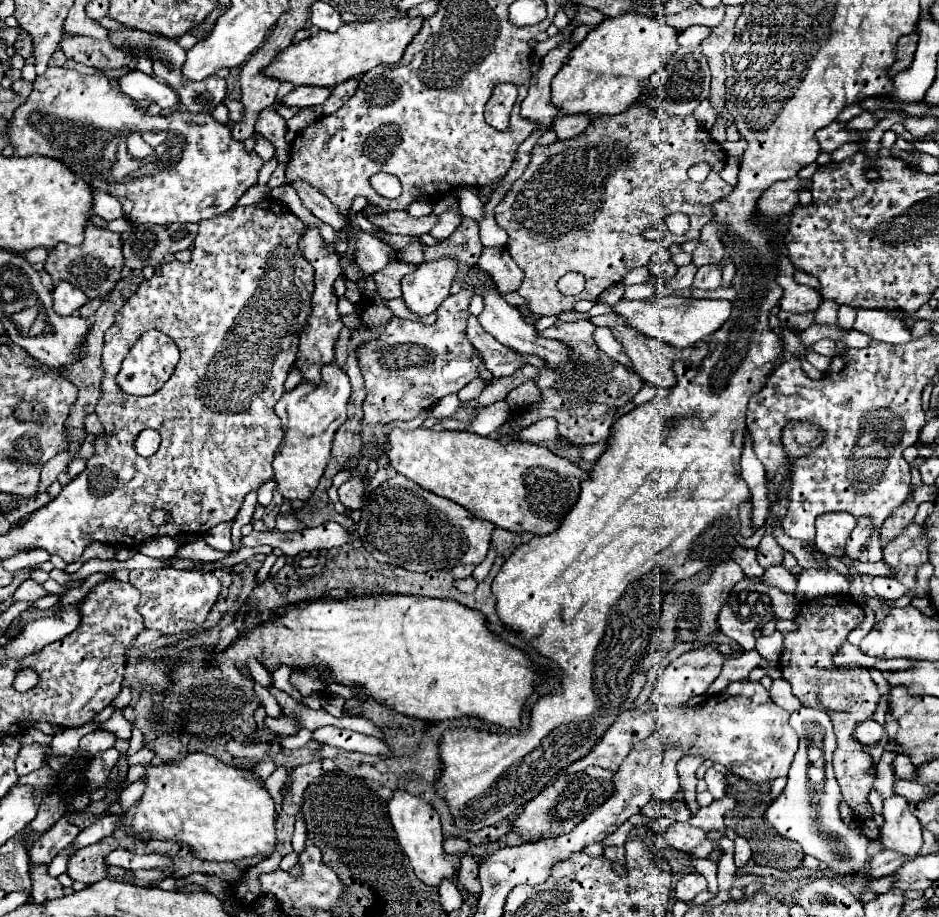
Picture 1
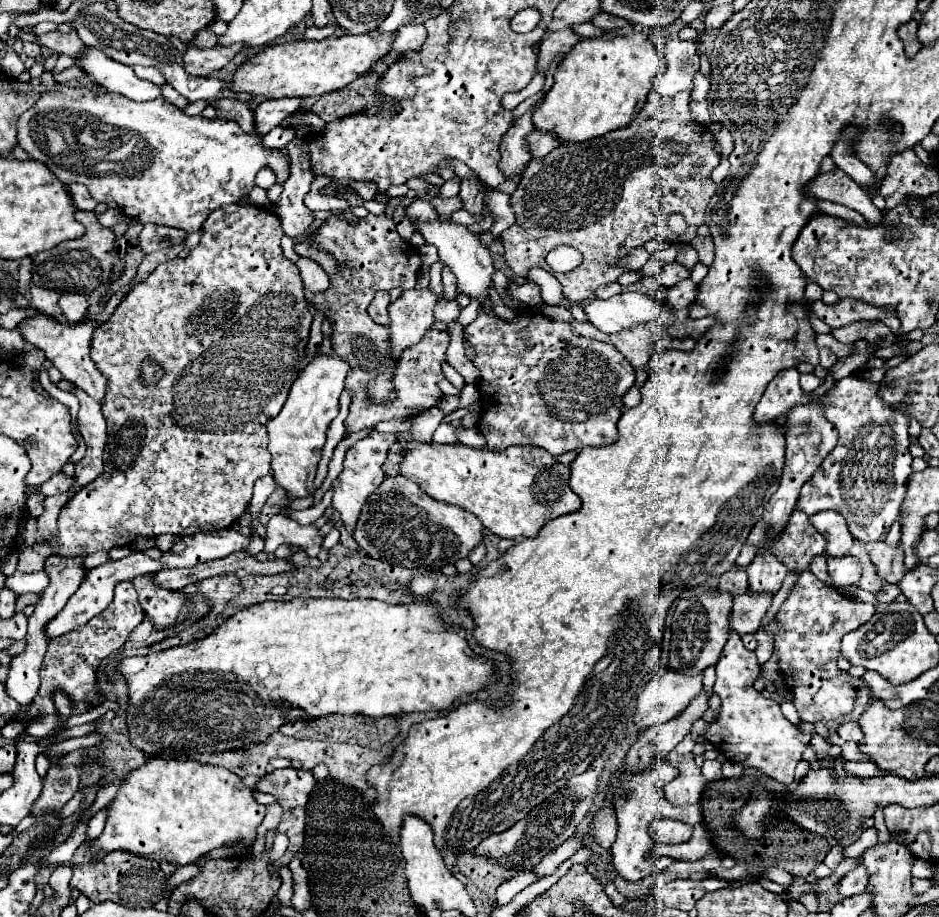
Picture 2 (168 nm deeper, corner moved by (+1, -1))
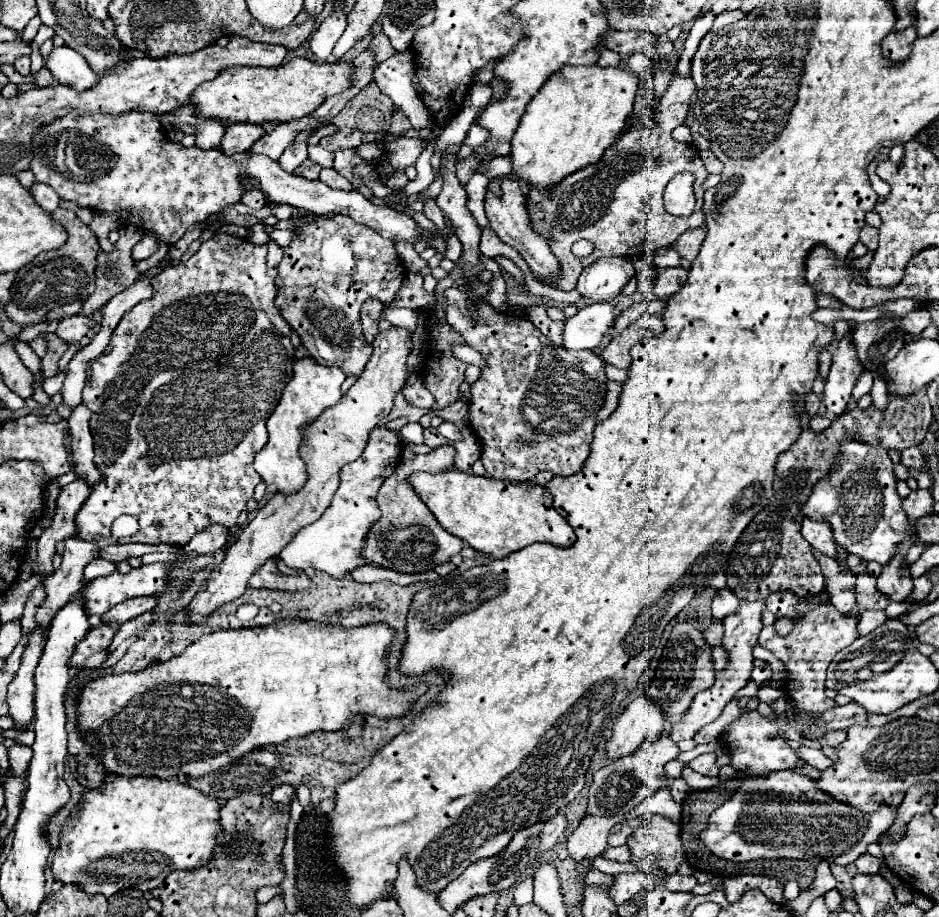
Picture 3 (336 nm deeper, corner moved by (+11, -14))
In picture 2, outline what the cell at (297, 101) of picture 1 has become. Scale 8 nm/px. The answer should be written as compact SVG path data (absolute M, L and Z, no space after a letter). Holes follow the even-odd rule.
M267 99L255 107L255 125L257 133L265 135L273 127L283 125L283 121L301 109L303 99Z

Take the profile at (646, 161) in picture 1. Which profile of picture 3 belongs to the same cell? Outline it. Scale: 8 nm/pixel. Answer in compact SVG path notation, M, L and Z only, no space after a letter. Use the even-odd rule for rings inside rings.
M677 74L655 108L655 128L647 128L643 124L633 126L617 140L617 144L613 144L613 148L609 148L609 152L605 152L601 164L593 164L589 168L583 168L581 172L575 172L573 176L567 176L549 194L527 194L525 206L529 218L533 220L533 228L545 234L555 258L563 268L563 276L555 282L555 288L573 290L577 286L581 270L593 264L597 258L631 258L647 248L659 250L671 246L685 230L705 224L703 200L697 202L695 212L687 218L677 218L663 206L663 190L675 174L691 172L695 176L693 186L701 186L707 178L707 170L699 158L699 150L689 144L681 144L671 136L671 132L685 122L693 92L693 80ZM583 238L595 244L595 252L587 258L577 258L571 254L571 244Z

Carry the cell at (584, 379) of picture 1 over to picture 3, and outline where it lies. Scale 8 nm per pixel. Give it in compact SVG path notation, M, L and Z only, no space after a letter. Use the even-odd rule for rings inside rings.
M451 286L445 290L445 320L449 322L449 326L453 326L457 332L461 332L461 336L465 336L465 342L479 350L485 360L489 362L489 368L485 368L479 376L479 380L471 386L471 410L469 410L469 426L471 430L477 434L477 438L481 440L481 446L483 446L483 454L481 454L481 462L485 464L487 468L487 474L491 478L497 478L497 480L507 480L507 482L523 482L523 480L533 480L537 472L541 470L549 470L553 474L561 474L561 476L569 476L569 474L575 474L577 470L581 470L583 462L587 460L589 456L589 444L593 440L593 430L595 430L595 424L597 424L597 412L599 408L603 406L603 400L605 400L605 382L607 382L607 376L603 372L603 360L597 358L591 350L565 350L561 346L555 346L545 334L541 334L539 328L533 326L533 322L525 316L519 316L519 314L509 314L509 312L499 312L495 308L481 308L481 320L475 322L473 316L467 316L469 314L469 308L465 308L465 292L457 286ZM517 438L525 438L525 440L533 440L535 444L529 444L529 448L521 448L517 444Z

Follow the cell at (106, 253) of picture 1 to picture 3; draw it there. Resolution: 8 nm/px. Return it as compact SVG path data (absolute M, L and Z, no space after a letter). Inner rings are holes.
M57 208L49 216L67 230L69 238L67 238L65 246L61 246L57 250L41 252L35 260L31 260L21 270L17 270L15 282L11 286L11 300L5 304L5 314L11 322L15 322L23 328L45 322L47 312L55 310L57 306L71 304L71 302L85 302L85 296L89 296L89 292L93 292L93 272L97 266L95 256L99 252L97 236L71 210Z

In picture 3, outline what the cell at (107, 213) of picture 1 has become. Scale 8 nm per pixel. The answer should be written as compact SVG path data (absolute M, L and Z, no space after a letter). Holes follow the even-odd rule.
M35 182L35 184L29 188L29 192L33 194L35 202L37 202L45 212L53 212L53 210L59 206L59 202L61 202L61 198L59 198L59 196L53 192L53 188L49 188L47 184Z

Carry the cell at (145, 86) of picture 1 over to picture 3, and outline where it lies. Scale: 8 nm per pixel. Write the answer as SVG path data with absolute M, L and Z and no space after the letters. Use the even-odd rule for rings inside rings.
M53 48L45 60L45 68L51 72L57 84L67 84L75 90L91 88L97 82L97 74L89 68L87 60L73 48Z

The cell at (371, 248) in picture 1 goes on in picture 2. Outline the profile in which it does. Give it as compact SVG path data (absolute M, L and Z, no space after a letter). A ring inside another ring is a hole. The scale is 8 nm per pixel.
M217 99L213 103L213 107L217 109L217 117L221 119L235 119L239 123L239 127L249 133L249 135L257 135L257 127L255 127L255 117L253 117L253 109L249 107L247 101L239 101L239 99Z

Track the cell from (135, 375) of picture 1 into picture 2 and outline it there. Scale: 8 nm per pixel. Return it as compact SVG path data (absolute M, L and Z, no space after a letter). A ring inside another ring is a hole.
M145 359L145 361L141 363L139 381L141 381L143 385L155 385L155 383L159 383L161 379L163 379L163 367L161 367L157 361L153 361L153 359Z

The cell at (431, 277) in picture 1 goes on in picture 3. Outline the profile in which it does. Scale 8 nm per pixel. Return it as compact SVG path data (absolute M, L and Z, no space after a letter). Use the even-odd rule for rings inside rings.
M391 328L375 336L373 354L363 374L335 406L321 412L317 420L311 422L303 432L299 454L307 466L307 482L295 494L277 492L263 508L259 508L257 516L241 528L237 540L225 550L225 560L213 568L207 582L187 606L187 624L205 624L221 604L243 596L247 582L257 572L257 568L261 568L269 558L277 556L301 528L313 524L329 508L333 494L339 488L341 468L361 456L369 440L369 430L391 412L393 398L401 392L409 378L409 338L411 332L403 328Z

